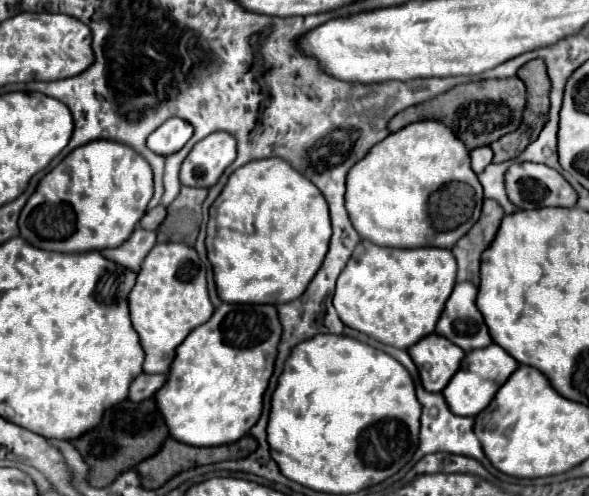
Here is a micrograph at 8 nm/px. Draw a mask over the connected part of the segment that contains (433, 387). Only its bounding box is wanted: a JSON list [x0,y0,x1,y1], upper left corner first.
[408,334,466,392]

